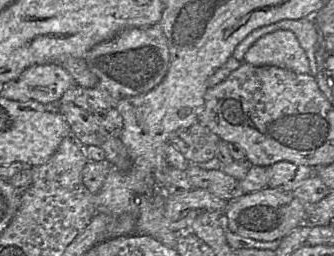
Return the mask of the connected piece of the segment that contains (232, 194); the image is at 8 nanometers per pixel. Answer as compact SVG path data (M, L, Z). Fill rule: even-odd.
M190 163L186 172L192 183L192 189L205 189L227 201L247 194L243 193L239 180L219 169L205 170Z

